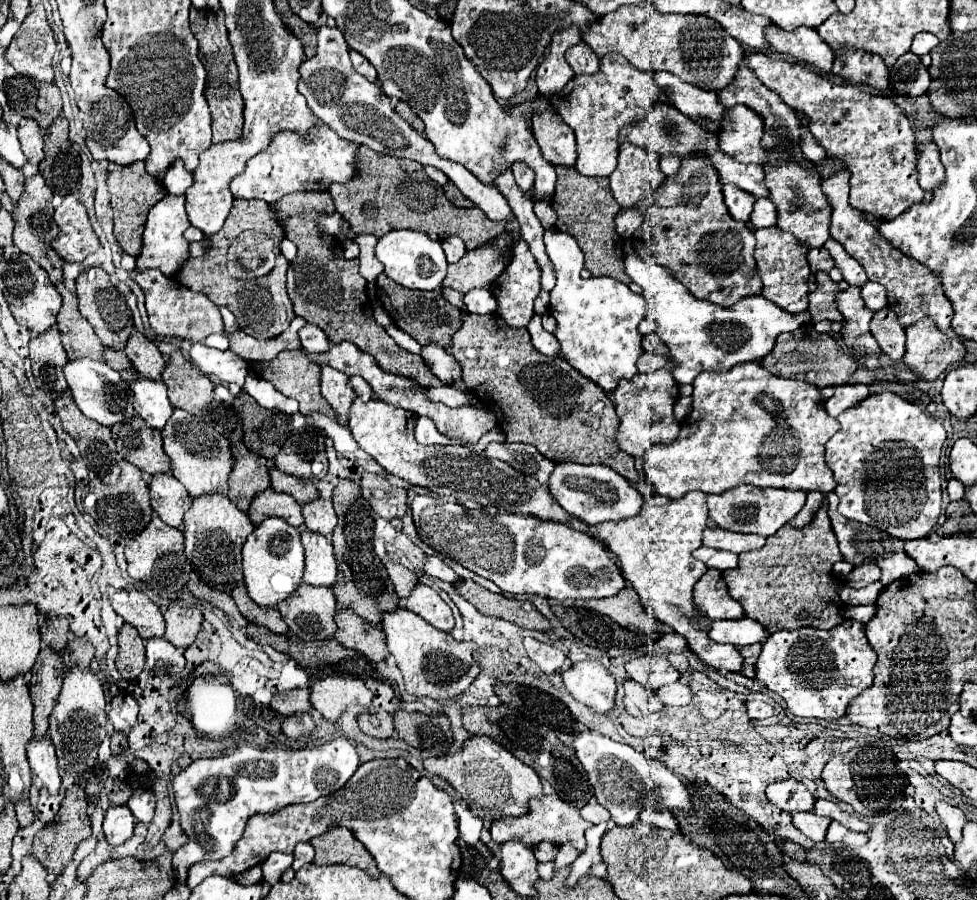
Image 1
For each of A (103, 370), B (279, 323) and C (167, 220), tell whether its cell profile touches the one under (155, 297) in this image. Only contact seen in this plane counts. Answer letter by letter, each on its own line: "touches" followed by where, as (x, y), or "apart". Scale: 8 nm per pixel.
A: apart
B: touches (197, 292)
C: touches (157, 270)

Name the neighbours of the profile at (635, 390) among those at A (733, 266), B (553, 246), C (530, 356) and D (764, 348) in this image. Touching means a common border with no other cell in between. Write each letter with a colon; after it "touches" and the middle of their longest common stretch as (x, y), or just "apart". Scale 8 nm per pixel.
A: apart
B: touches (622, 380)
C: touches (618, 428)
D: touches (672, 374)

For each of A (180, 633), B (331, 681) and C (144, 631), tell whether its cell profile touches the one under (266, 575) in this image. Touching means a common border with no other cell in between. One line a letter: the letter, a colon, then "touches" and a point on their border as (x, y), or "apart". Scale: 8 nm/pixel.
A: apart
B: apart
C: apart

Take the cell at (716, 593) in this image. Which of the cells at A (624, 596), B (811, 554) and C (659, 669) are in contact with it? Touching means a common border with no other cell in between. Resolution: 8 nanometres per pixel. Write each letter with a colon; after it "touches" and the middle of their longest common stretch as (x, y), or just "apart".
A: apart
B: touches (731, 596)
C: apart

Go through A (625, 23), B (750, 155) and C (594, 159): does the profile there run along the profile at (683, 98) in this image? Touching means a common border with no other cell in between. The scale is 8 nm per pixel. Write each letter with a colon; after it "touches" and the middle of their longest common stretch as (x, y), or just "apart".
A: touches (686, 80)
B: touches (722, 116)
C: touches (659, 85)

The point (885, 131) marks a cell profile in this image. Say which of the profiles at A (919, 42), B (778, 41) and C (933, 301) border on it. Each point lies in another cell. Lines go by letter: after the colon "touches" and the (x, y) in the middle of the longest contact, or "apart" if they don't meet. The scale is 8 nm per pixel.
A: apart
B: touches (808, 65)
C: touches (848, 194)

